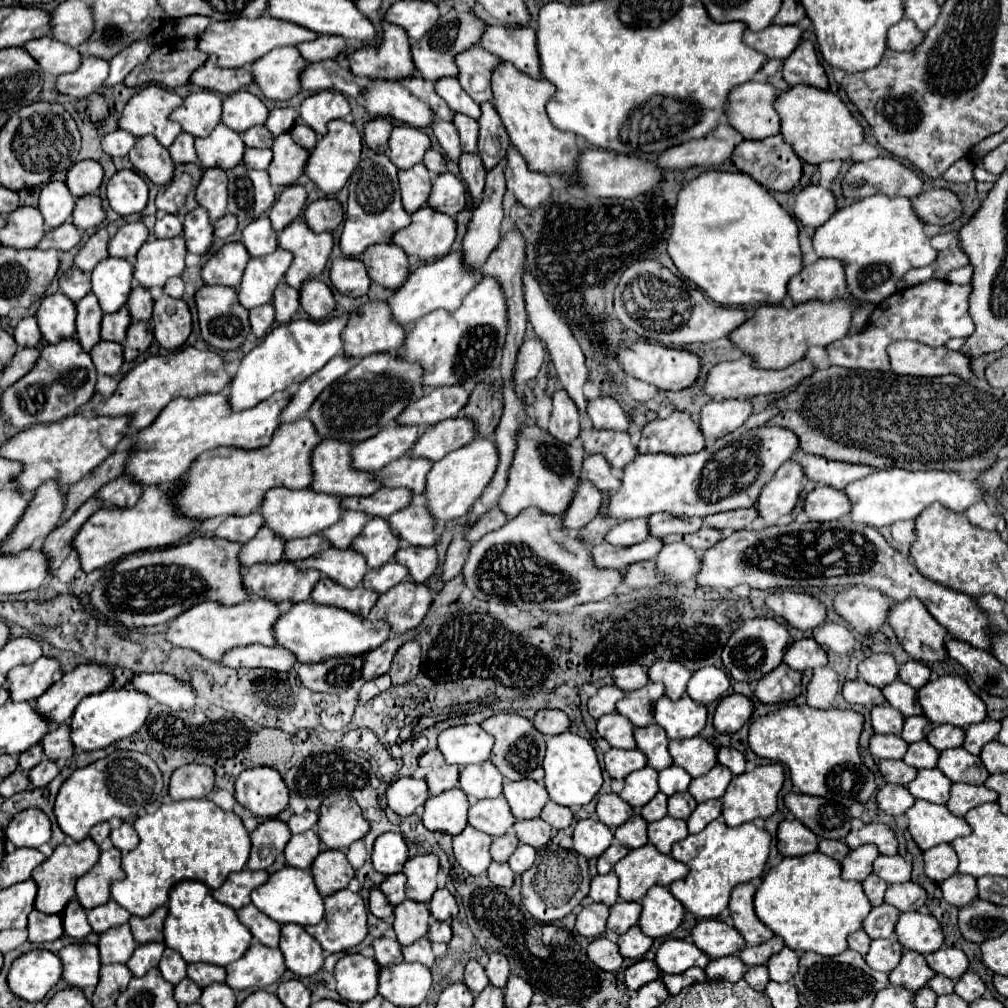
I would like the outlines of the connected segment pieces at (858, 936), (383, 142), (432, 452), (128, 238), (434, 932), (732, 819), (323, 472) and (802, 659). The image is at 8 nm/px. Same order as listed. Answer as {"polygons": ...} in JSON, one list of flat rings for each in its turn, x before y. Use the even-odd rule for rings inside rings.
{"polygons":[[[857,930,857,932,853,932,849,936,849,948,851,950,857,950,863,956,869,952,869,944,871,944,871,938,863,930]],[[375,118,365,124,365,142,373,152,387,152,387,140,393,124,387,118]],[[463,416,449,418,433,426,427,426,407,454,437,462,445,454,469,444,475,436,477,436,477,430,471,420]],[[143,222,125,224,109,240,109,254,117,258,135,258,135,254,147,242,147,238,149,238,149,230]],[[431,922,431,926,429,926,429,940,431,942,449,942,451,940,451,936,453,936,453,932,451,932,451,926,449,926,449,922]],[[781,764,757,766,751,772,735,776,723,796,723,820,727,826,741,826,755,818,769,818,777,810,777,796,785,780,785,768]],[[323,440,311,456,315,492,333,492,333,496,369,496,379,490,373,474,359,472,351,466,351,444]],[[803,638,787,650,783,662,795,670,819,668,827,664,827,652,813,638]]]}

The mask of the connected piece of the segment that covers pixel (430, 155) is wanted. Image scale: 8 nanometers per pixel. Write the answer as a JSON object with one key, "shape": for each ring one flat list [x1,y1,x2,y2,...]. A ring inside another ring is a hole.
{"shape":[[427,150,427,154,425,154,425,160,423,160,423,164,427,166,427,170,433,174,433,176,437,176,437,174,443,174,447,168,445,168,445,158,443,158,443,154,441,152,437,152,437,150]]}

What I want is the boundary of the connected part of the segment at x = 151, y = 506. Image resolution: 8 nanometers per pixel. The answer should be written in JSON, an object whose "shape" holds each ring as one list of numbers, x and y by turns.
{"shape":[[147,486,139,498,139,502,133,508,125,510,111,510,111,508,101,508,97,510,75,534,73,538,73,548,79,556,81,570,91,572,95,568,101,568,113,560,121,560,129,554,143,552,149,548,165,548,173,546,185,536,189,536,195,530,195,520,185,520,183,516,177,516,171,492,169,490,159,490,157,486]]}

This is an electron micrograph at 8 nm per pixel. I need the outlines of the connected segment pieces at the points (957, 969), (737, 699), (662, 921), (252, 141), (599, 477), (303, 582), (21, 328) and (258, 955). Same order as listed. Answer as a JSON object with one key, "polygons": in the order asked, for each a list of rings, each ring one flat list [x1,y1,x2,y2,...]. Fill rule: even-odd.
{"polygons":[[[941,948,937,952,931,952,925,956,929,968,933,968,937,974,943,974,951,980,959,980,969,966,969,960,963,950,959,948]],[[743,694,725,696,715,710,713,724,719,734,733,734,751,718,751,714,753,714,753,702,747,696]],[[651,888,647,896,641,902,643,912,639,918,639,928,643,934,651,938,659,936,669,936,671,932,677,930,677,926,683,920,685,908,677,898,669,892,669,888]],[[265,126,249,128,241,136,243,136,243,142,245,142,247,148,271,148,273,146,273,138,275,138]],[[587,456,583,460,583,468,581,468,581,482,587,480,593,486,597,486,601,492,613,492,617,490,617,486,621,484,621,480,617,478,617,472,607,464,607,460,603,456]],[[281,560,275,564,255,564,243,574,243,588,249,596,269,598,273,602,303,602,321,574,317,570,301,572,295,564]],[[35,316,23,318,23,320,17,324,13,336,15,336,15,342,17,342,21,348,25,348,25,346,39,346,41,340,43,340]],[[259,942,251,944,251,948,243,954,243,958,225,966,227,984,233,990,245,988,265,988,281,978,287,970,283,954,279,948,269,948]]]}

